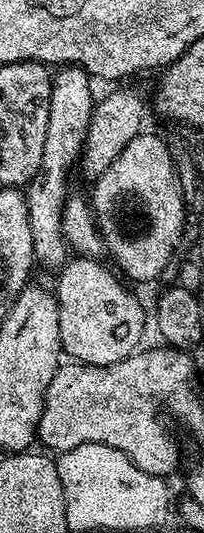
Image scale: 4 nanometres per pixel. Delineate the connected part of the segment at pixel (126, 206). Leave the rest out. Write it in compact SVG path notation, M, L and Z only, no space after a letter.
M148 132L138 134L135 140L131 140L131 144L127 144L127 148L123 148L123 152L119 152L111 168L107 168L107 172L103 172L103 176L92 183L91 190L93 214L97 217L97 226L101 229L108 257L117 261L116 269L133 282L155 281L168 268L173 258L173 249L181 242L181 229L185 223L181 186L177 182L171 152L165 147L164 137L156 138Z

